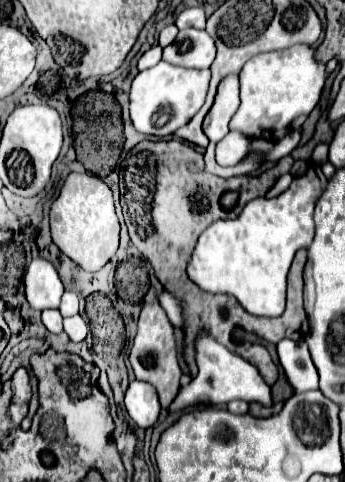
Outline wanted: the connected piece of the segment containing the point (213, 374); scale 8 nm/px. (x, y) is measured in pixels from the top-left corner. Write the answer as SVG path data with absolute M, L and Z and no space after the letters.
M200 334L196 344L196 362L198 362L198 376L194 377L188 386L184 386L176 400L172 402L170 410L178 410L188 404L228 404L230 400L246 400L246 402L260 402L272 404L270 400L270 386L260 378L258 370L246 362L244 358L232 354L222 344L214 342L210 336Z

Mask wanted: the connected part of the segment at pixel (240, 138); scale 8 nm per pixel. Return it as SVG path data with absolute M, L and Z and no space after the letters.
M230 130L226 138L216 144L216 162L220 166L236 166L252 152L252 138L238 130Z

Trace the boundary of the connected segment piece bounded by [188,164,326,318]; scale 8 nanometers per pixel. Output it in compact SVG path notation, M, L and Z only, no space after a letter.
M310 164L304 176L296 176L286 192L276 198L258 198L246 204L244 212L236 220L218 220L208 226L192 254L188 264L188 276L206 292L222 292L238 298L238 302L256 316L280 316L286 304L286 274L296 250L308 248L314 238L314 206L324 192L326 178L318 164Z

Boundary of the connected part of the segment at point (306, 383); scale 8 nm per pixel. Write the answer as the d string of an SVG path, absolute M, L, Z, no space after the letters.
M282 338L278 342L278 360L284 368L288 384L294 388L294 394L318 388L318 372L312 364L306 342Z

